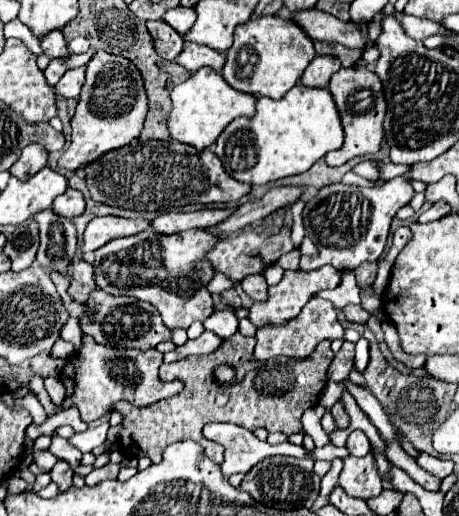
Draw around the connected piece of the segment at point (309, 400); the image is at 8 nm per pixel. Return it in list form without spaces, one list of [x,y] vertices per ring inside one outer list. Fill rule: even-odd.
[[[236,332],[232,338],[224,340],[222,346],[206,356],[188,356],[178,362],[162,364],[160,378],[162,380],[184,380],[186,388],[162,402],[138,408],[130,406],[130,402],[118,402],[114,410],[124,414],[124,432],[138,444],[138,448],[148,456],[154,464],[162,462],[162,452],[166,446],[182,440],[194,440],[204,448],[204,454],[210,456],[212,462],[222,464],[224,448],[216,442],[206,442],[202,436],[202,428],[208,422],[232,422],[240,424],[248,430],[266,428],[268,432],[284,432],[286,436],[302,430],[300,416],[306,408],[318,404],[320,392],[328,382],[328,366],[334,360],[330,350],[330,340],[322,340],[316,350],[304,358],[278,358],[272,362],[258,362],[252,358],[252,348],[256,338],[246,338]],[[218,364],[230,364],[236,368],[236,380],[232,384],[220,386],[212,376],[212,368]]]

